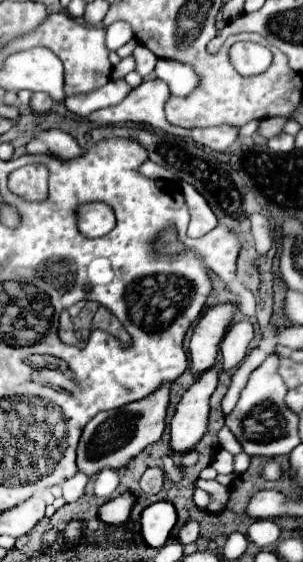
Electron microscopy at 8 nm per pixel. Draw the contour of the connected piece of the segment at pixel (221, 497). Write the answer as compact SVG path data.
M198 479L196 487L208 491L212 496L212 501L207 507L207 510L212 513L218 513L223 510L230 497L228 487L220 485L220 483L216 483L216 481L204 481L204 479Z

